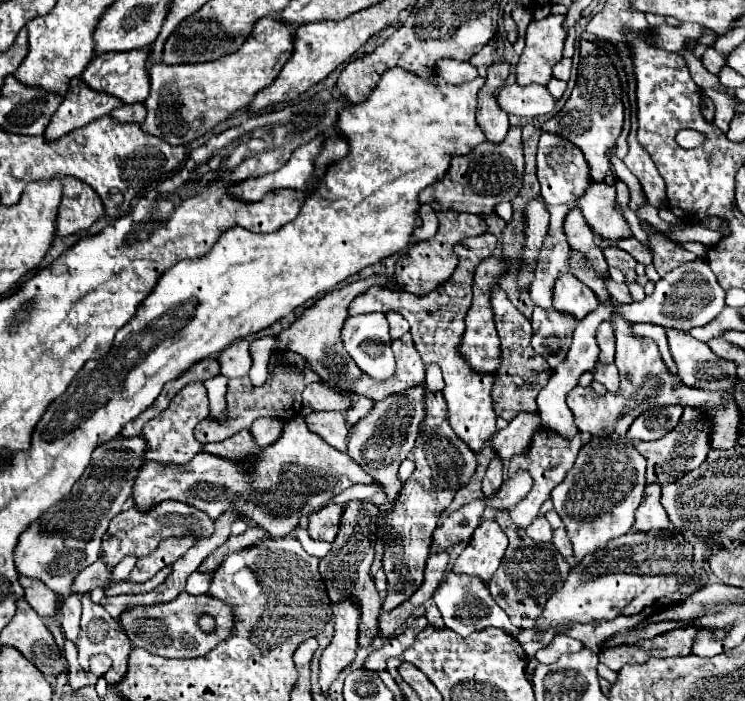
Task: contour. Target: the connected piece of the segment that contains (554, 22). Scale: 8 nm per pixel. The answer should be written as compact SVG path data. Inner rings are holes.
M549 15L541 21L533 21L527 29L527 45L517 63L519 85L547 85L553 77L551 69L563 59L563 45L567 29L563 27L565 15Z

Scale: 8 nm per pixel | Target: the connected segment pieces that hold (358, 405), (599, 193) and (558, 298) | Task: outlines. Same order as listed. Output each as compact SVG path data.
M359 397L359 399L351 405L351 409L347 411L347 425L355 425L359 419L363 419L363 417L371 411L371 407L373 407L373 399L369 399L369 397Z
M593 183L583 193L583 197L579 197L577 205L585 217L585 223L595 235L603 239L611 239L611 241L633 237L629 223L617 211L615 185Z
M561 273L561 279L557 279L557 287L553 287L553 307L565 313L575 315L577 319L583 319L591 311L595 311L599 305L597 295L589 287L585 287L577 277L571 273Z

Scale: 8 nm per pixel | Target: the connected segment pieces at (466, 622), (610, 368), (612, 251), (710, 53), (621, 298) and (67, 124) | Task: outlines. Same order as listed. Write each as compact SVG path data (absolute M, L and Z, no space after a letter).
M449 573L445 583L435 591L433 601L439 607L439 611L445 619L445 625L461 637L467 637L473 631L481 631L485 627L499 627L499 629L503 629L507 633L513 633L513 635L517 633L517 629L511 625L507 613L493 601L487 585L481 583L477 577Z
M611 363L611 365L599 365L595 367L595 379L599 383L603 383L607 387L609 393L617 393L619 391L619 375L617 375L617 367Z
M613 245L613 247L605 247L605 249L603 249L603 255L605 255L607 263L609 263L611 267L621 269L627 279L635 275L635 271L633 271L633 269L635 269L635 259L633 259L627 251L623 251L623 249L619 249L619 247Z
M710 46L702 56L702 63L711 74L718 76L720 70L726 64L726 56L718 53Z
M613 279L607 281L607 287L609 287L609 293L619 301L619 303L633 303L633 297L627 289L627 285L617 285Z
M81 77L69 81L69 89L51 117L51 125L45 129L49 141L67 135L69 131L87 125L103 115L109 115L115 107L121 107L119 99L105 95L103 91L93 91Z

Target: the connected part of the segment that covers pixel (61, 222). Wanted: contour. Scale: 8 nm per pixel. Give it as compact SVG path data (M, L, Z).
M63 177L63 199L57 209L57 233L61 237L89 229L103 213L101 197L87 183Z

